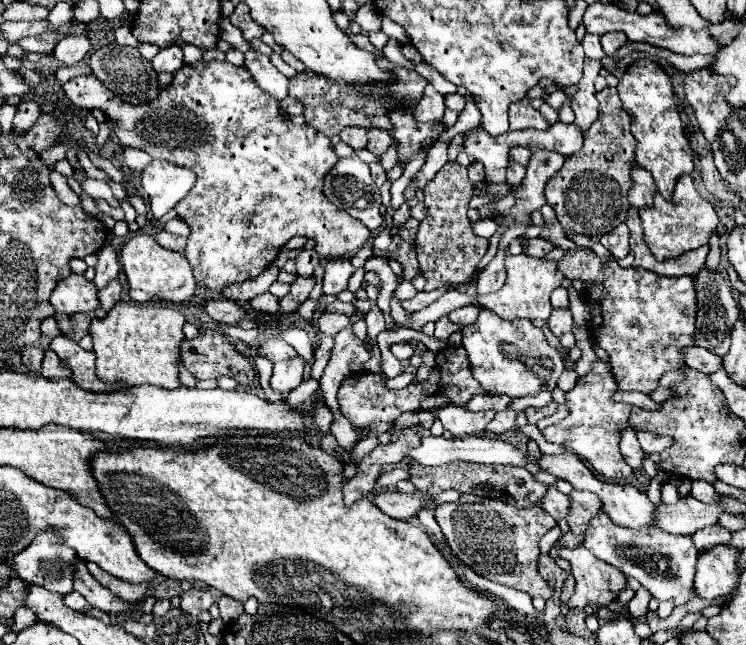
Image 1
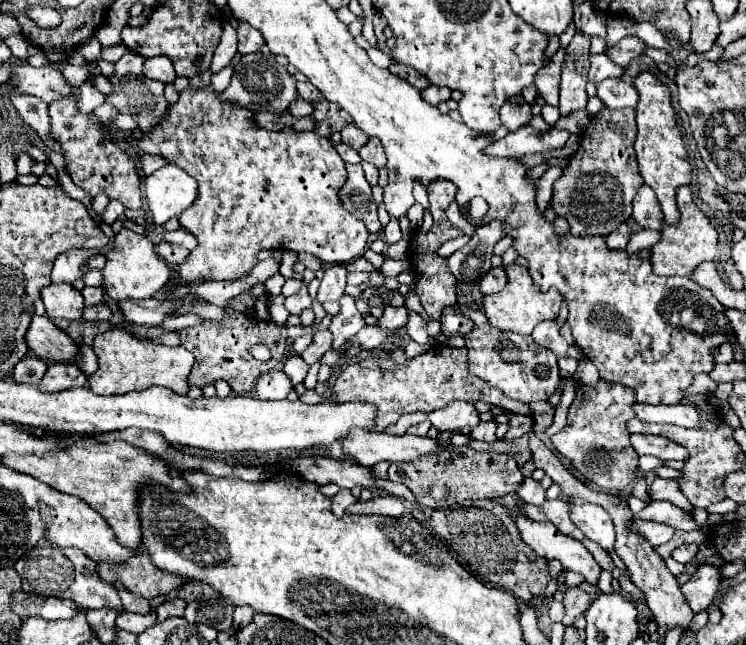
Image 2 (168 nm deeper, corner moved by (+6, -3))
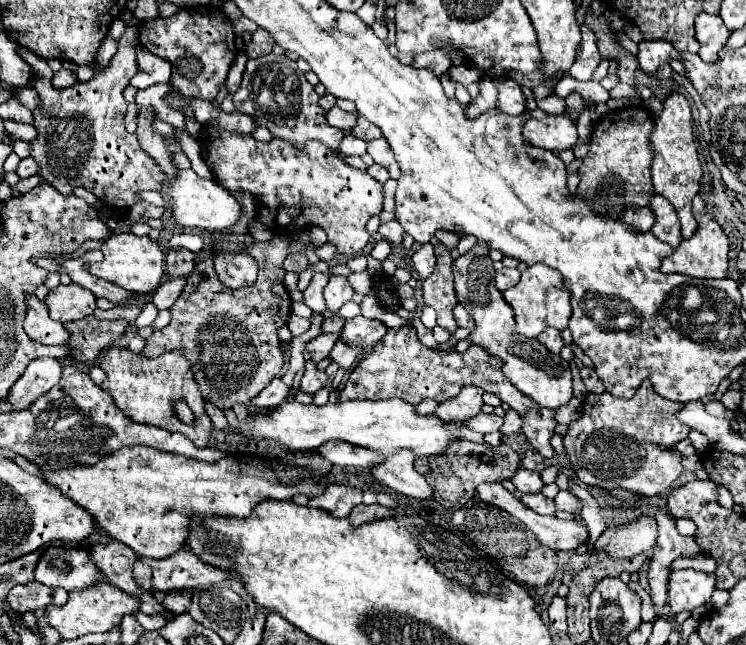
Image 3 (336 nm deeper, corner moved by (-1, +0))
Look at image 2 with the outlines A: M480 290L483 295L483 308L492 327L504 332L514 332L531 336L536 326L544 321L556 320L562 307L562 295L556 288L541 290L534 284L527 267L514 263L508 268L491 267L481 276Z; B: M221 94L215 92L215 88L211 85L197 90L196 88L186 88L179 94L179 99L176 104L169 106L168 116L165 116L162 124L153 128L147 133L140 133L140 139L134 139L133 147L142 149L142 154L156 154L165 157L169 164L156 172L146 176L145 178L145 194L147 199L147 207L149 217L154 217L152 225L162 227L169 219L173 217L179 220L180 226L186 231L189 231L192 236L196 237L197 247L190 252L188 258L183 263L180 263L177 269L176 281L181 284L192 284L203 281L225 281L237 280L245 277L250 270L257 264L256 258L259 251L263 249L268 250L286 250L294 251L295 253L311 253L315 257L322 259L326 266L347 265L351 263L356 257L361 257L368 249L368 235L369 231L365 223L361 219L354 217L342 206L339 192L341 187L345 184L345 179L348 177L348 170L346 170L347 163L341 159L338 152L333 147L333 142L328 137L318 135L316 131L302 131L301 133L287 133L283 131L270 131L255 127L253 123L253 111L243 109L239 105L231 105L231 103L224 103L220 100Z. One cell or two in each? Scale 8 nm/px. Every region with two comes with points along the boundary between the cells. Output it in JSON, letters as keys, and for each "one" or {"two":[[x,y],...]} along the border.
{"A":{"two":[[505,268],[507,280],[503,288],[498,292],[485,295]]},"B":{"two":[[169,163],[173,162],[185,170],[197,182],[198,192],[195,200],[176,217]]}}

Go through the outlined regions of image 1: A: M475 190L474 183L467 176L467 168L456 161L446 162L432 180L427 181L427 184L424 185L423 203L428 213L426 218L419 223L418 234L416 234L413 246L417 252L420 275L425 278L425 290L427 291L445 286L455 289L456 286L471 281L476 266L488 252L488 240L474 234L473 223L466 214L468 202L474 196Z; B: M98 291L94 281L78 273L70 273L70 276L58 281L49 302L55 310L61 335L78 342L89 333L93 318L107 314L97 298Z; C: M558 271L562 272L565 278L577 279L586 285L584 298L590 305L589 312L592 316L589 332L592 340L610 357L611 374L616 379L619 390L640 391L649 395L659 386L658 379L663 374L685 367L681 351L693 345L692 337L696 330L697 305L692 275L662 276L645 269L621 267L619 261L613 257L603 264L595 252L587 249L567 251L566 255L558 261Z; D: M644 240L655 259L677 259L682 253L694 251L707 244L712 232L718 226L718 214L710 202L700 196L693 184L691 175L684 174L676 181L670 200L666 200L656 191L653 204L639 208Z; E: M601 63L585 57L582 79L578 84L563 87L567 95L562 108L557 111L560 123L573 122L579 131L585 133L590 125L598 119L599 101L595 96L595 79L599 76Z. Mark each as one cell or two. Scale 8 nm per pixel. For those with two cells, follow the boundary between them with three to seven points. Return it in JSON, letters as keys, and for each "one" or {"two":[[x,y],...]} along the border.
{"A":"one","B":{"two":[[100,306],[96,311],[72,314],[55,313]]},"C":"one","D":"one","E":{"two":[[567,96],[570,97],[570,107],[574,114],[572,121]]}}

